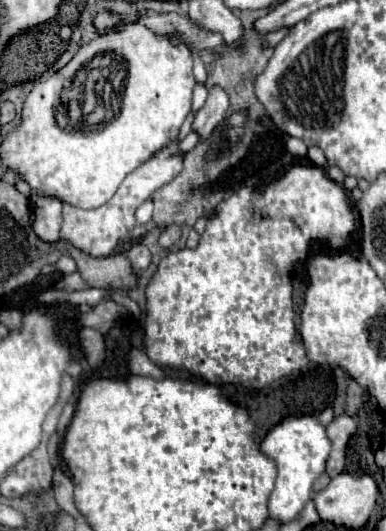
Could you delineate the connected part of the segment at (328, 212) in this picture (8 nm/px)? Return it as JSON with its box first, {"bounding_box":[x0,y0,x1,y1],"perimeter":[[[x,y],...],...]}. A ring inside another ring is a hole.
{"bounding_box":[143,164,355,388],"perimeter":[[[313,164],[311,166],[293,166],[293,168],[289,168],[289,172],[285,176],[281,176],[279,180],[267,184],[263,192],[257,192],[253,188],[243,188],[243,190],[231,194],[227,200],[223,200],[217,206],[217,214],[207,220],[207,226],[205,226],[205,232],[201,234],[199,244],[193,250],[181,248],[181,250],[165,254],[161,258],[155,274],[151,276],[151,280],[149,280],[147,288],[145,288],[145,298],[147,298],[147,316],[145,316],[145,324],[143,324],[143,330],[145,330],[143,350],[145,350],[145,354],[157,366],[171,366],[171,368],[177,368],[177,370],[187,370],[187,372],[207,380],[209,384],[241,384],[245,388],[265,388],[271,382],[275,382],[275,380],[279,380],[279,378],[283,378],[283,376],[287,376],[287,374],[291,374],[295,370],[301,370],[303,366],[309,364],[309,360],[307,360],[303,344],[295,342],[293,298],[291,298],[293,288],[291,288],[289,272],[291,272],[291,268],[293,268],[293,264],[297,260],[307,258],[309,248],[311,248],[311,244],[315,240],[323,242],[323,246],[327,246],[331,250],[345,248],[347,238],[353,232],[353,228],[355,228],[355,216],[353,216],[353,212],[349,208],[343,186],[333,182],[327,176],[325,168],[321,168],[321,166],[313,166]]]}

